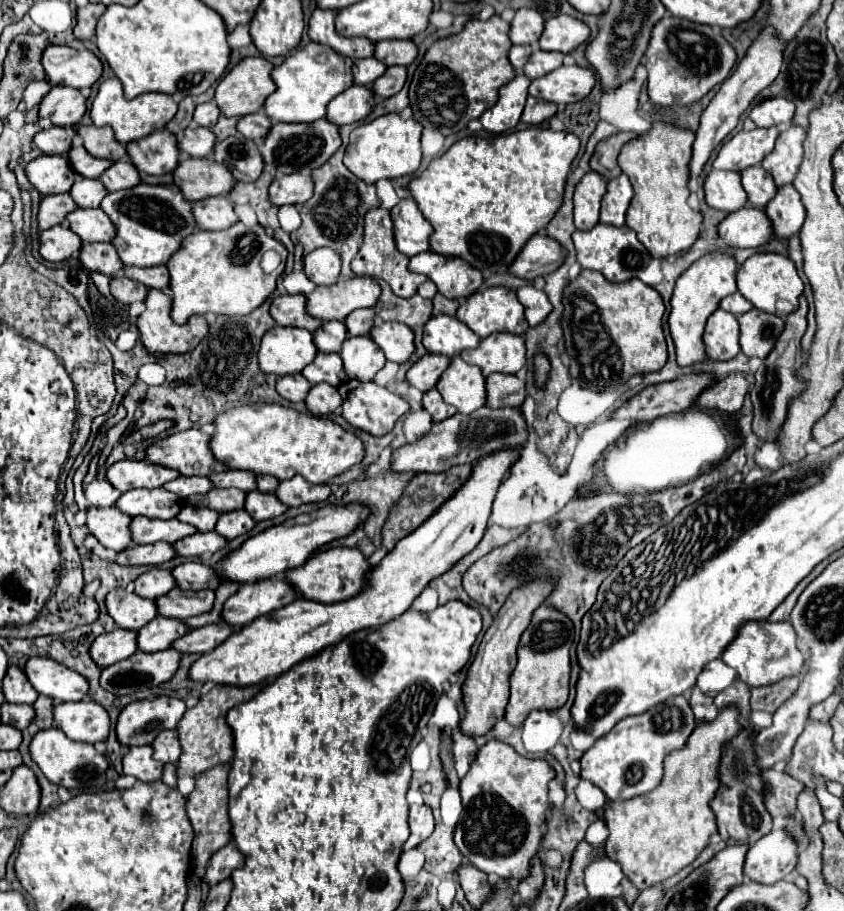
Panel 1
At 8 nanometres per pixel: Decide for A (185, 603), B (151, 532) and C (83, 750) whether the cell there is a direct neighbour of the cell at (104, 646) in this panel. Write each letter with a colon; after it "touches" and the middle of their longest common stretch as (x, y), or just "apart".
A: apart
B: apart
C: apart

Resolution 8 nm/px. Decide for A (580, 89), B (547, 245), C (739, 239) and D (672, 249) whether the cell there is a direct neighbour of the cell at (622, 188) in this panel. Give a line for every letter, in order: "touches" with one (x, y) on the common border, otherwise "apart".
A: apart
B: apart
C: apart
D: touches (632, 194)

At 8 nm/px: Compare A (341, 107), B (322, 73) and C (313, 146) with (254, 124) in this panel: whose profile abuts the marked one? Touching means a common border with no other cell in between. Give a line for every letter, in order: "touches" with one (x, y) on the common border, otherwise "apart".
A: apart
B: touches (267, 116)
C: touches (267, 134)

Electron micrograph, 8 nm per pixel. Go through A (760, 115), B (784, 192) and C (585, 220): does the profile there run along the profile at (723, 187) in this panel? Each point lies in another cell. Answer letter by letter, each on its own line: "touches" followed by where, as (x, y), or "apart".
A: apart
B: apart
C: apart

